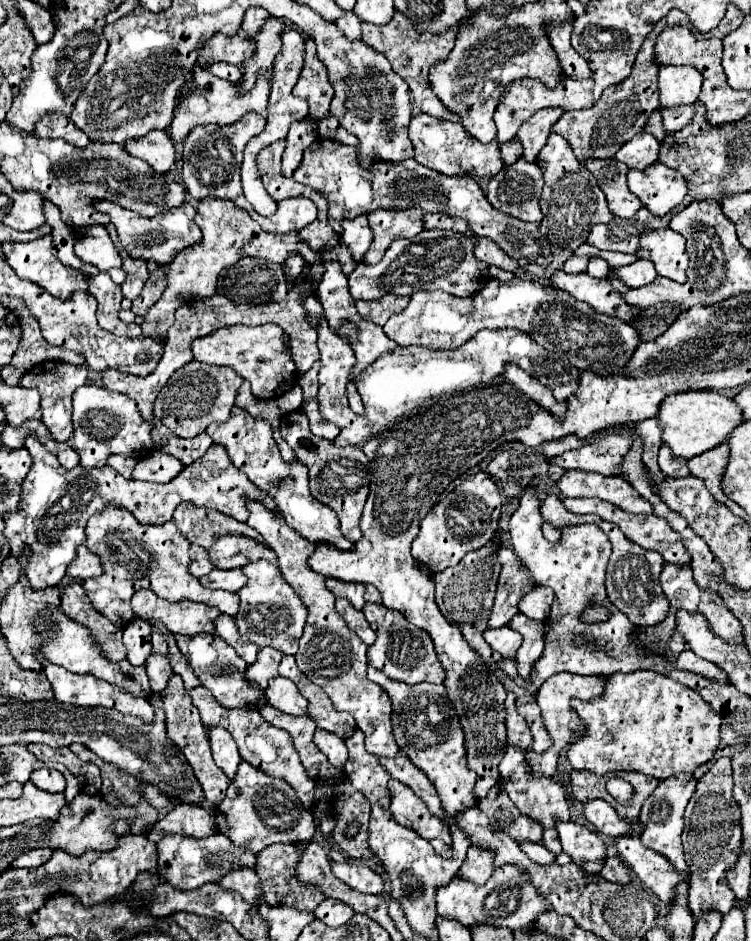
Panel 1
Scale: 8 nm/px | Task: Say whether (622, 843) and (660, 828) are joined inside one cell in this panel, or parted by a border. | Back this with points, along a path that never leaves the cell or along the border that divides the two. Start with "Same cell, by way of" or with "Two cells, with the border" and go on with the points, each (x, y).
Two cells, with the border (639, 835), (644, 846), (654, 850), (654, 852), (659, 852), (680, 872), (688, 874)

